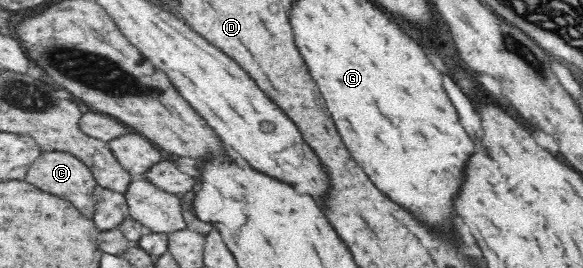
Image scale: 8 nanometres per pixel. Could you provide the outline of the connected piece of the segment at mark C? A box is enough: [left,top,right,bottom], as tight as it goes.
[26,151,98,218]

